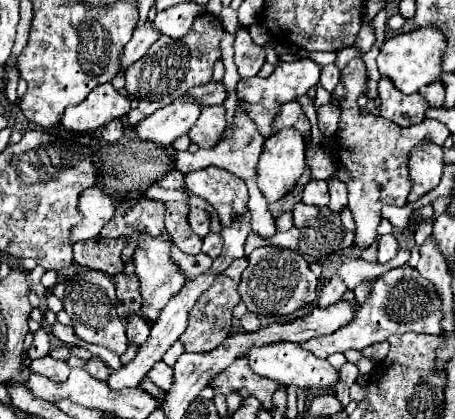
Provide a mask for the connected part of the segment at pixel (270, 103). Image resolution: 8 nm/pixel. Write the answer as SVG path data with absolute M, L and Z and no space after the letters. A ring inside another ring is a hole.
M303 58L303 60L293 60L293 62L279 62L279 66L275 68L275 72L269 78L241 78L237 84L237 98L245 104L247 114L251 114L251 120L255 120L261 136L271 136L271 122L273 116L277 112L277 108L285 102L297 100L299 96L307 94L309 88L317 86L319 82L319 74L321 74L321 66L317 62L313 62L311 58Z

